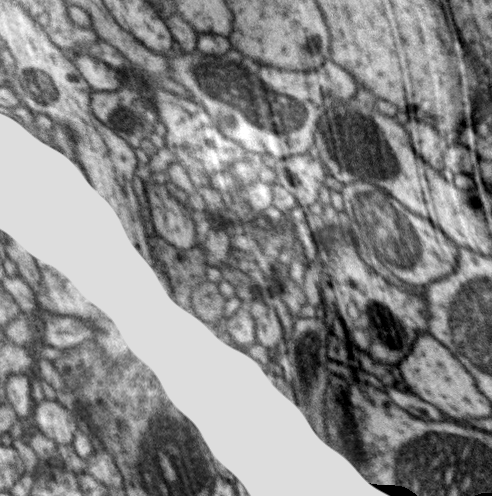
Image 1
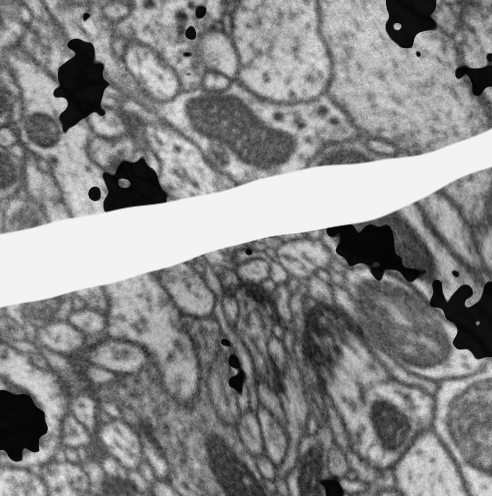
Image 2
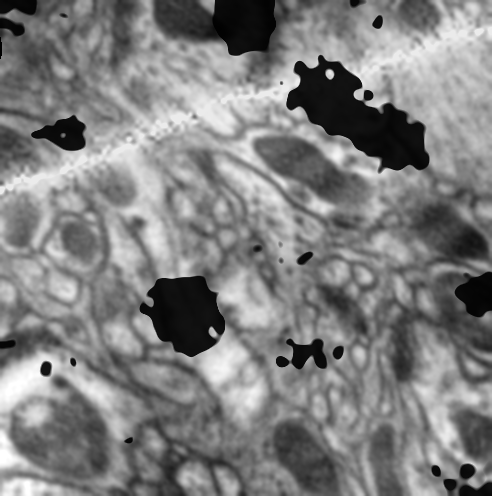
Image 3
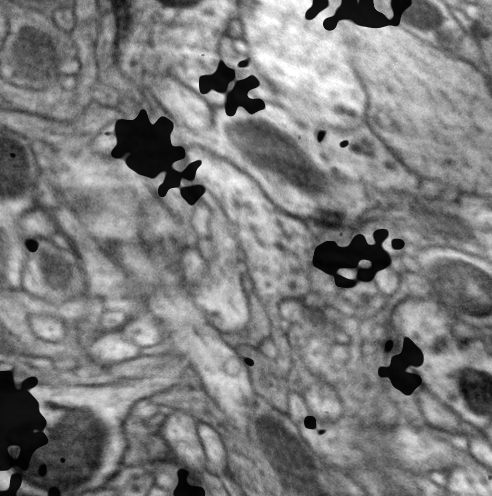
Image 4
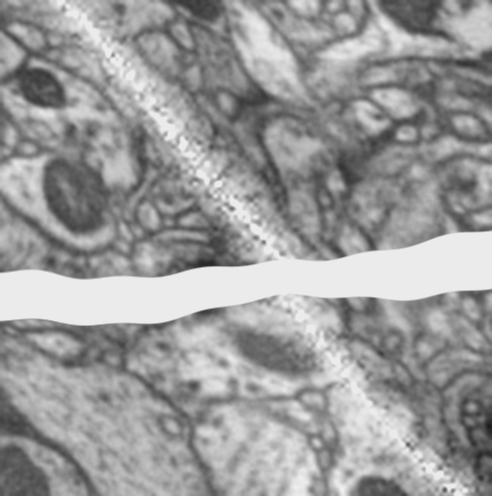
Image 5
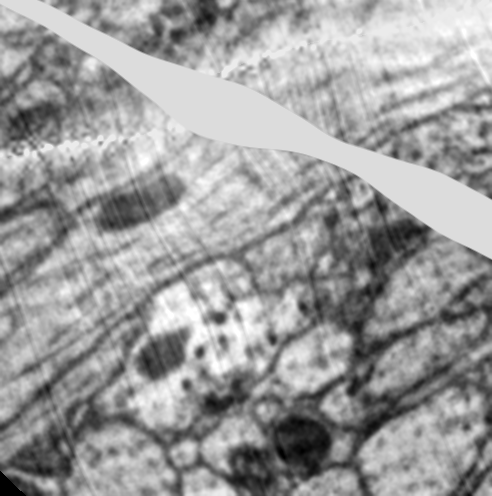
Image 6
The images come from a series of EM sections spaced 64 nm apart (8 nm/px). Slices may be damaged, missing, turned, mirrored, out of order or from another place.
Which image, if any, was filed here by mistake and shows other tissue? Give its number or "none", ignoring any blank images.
6

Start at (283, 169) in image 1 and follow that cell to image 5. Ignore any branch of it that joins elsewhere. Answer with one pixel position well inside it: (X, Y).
(152, 259)

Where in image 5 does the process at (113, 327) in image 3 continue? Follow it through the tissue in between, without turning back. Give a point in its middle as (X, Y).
(401, 107)

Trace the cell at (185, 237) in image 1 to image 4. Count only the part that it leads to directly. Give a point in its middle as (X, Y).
(220, 292)

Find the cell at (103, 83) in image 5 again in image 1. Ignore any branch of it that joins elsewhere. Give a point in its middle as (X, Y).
(390, 375)

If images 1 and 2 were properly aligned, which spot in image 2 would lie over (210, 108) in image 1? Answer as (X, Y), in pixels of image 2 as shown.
(203, 145)

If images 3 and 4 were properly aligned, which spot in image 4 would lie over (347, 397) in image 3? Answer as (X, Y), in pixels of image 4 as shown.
(326, 397)

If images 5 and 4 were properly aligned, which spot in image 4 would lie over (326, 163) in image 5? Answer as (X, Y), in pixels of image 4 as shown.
(196, 281)

